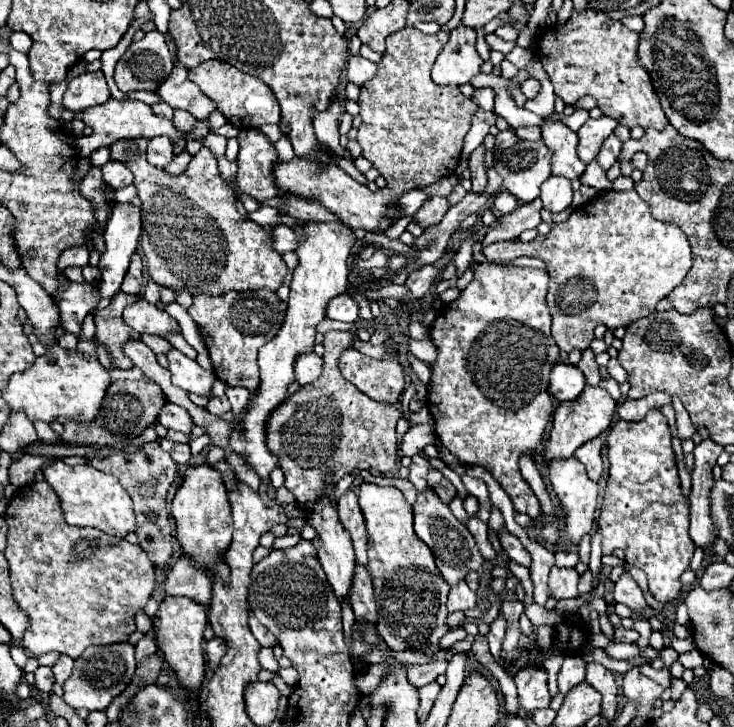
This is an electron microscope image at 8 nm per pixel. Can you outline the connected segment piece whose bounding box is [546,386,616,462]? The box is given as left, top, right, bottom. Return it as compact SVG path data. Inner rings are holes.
M586 386L578 400L562 402L554 412L554 426L546 444L546 460L550 462L552 458L570 458L576 452L576 448L580 448L586 440L600 436L610 426L614 410L616 402L612 400L612 396L604 388L594 386Z

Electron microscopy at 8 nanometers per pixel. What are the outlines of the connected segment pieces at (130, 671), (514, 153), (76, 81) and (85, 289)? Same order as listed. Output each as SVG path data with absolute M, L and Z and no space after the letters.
M126 642L122 644L110 644L110 646L90 646L82 652L80 658L74 660L72 676L64 682L64 702L72 706L74 710L86 708L86 710L106 710L110 702L120 696L126 686L132 682L136 670L134 660L134 648Z
M520 140L502 152L494 168L502 176L504 188L526 204L540 196L542 182L552 174L550 150L542 140Z
M98 70L94 74L80 74L72 78L64 94L64 106L72 112L80 112L88 106L104 104L108 98L110 98L110 90L106 86L102 70Z
M64 274L58 276L58 290L54 292L54 298L58 300L60 306L60 318L62 318L62 328L74 336L80 336L82 332L82 318L96 308L100 302L100 294L96 286L84 282L68 282Z

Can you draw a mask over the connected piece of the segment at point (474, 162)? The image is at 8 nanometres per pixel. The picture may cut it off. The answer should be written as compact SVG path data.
M482 144L482 146L478 146L472 154L470 154L470 158L468 158L468 168L470 168L470 172L472 172L472 192L484 192L484 188L486 188L486 166L484 166L484 156L486 156L486 146Z

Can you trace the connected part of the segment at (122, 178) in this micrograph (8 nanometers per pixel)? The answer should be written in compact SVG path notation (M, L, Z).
M108 162L106 166L102 166L102 174L104 182L110 188L124 188L132 184L132 172L122 162Z

